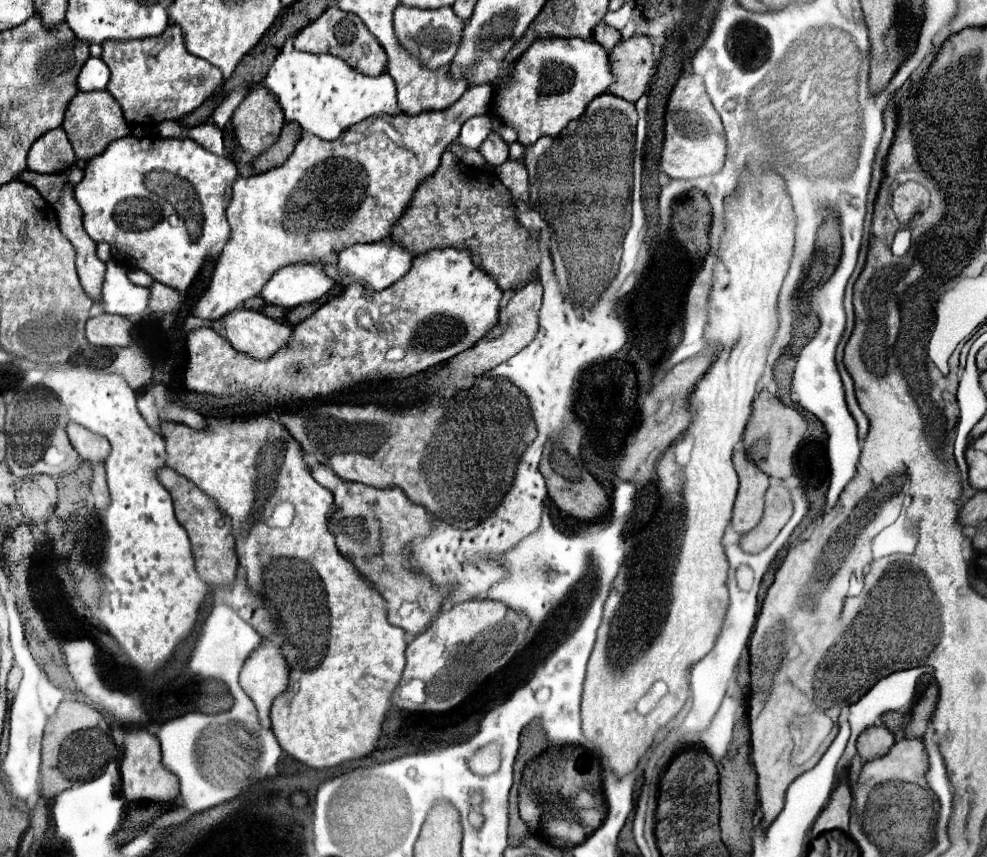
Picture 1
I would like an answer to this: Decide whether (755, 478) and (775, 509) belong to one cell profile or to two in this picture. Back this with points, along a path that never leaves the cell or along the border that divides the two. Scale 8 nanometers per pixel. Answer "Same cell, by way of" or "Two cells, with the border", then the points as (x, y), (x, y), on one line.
Two cells, with the border (744, 534), (756, 529), (756, 526), (762, 521), (765, 510), (765, 495), (768, 488)

